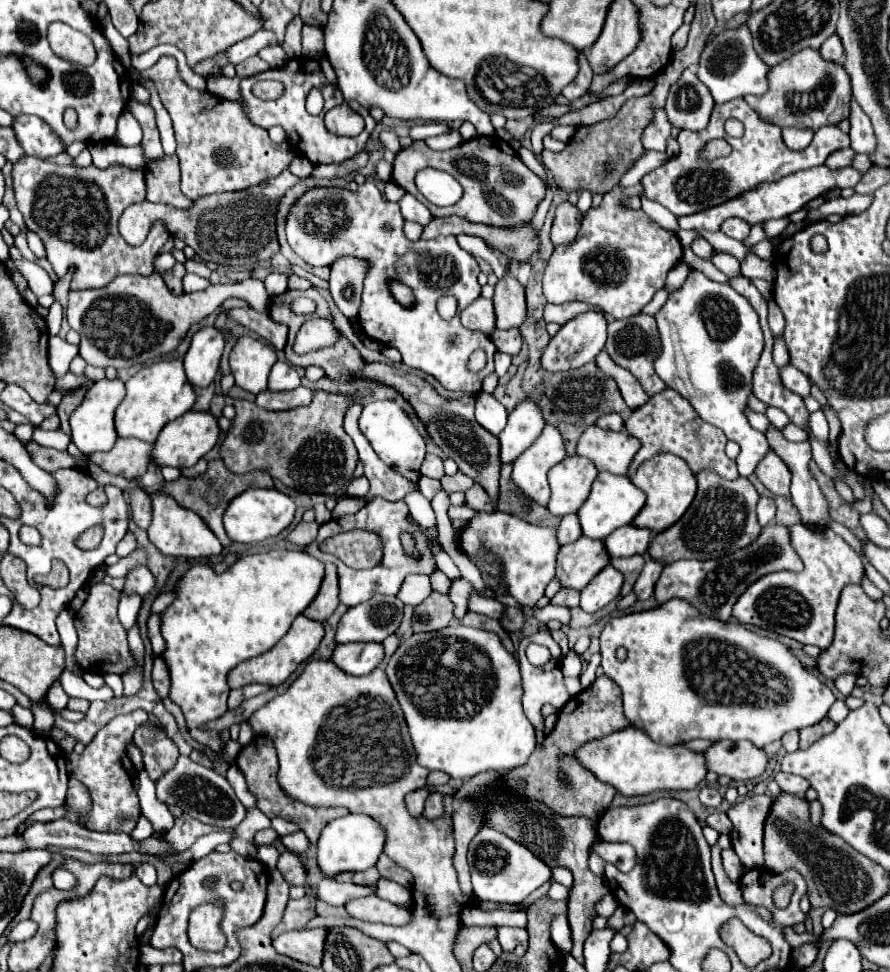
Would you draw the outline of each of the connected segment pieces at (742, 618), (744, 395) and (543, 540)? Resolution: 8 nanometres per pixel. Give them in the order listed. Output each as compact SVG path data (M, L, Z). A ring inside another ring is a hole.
M802 523L792 525L790 545L804 561L804 571L778 571L760 577L740 595L732 615L740 623L756 625L778 635L786 635L802 645L816 645L824 651L834 639L834 611L840 591L848 583L860 583L864 565L856 551L830 529L816 531Z
M690 271L678 293L674 291L656 313L656 323L662 339L656 373L670 389L686 397L706 423L720 427L728 439L742 447L736 457L738 473L750 477L770 449L764 433L752 429L746 417L752 375L764 345L756 311L728 281L718 283L700 271Z
M480 511L468 521L466 529L460 533L460 549L470 557L478 557L478 559L486 557L484 551L494 555L500 561L502 575L498 583L498 577L492 577L488 571L478 567L486 587L488 589L504 587L506 593L518 601L520 607L534 607L538 599L544 595L546 585L554 579L556 553L560 545L556 541L556 529L536 527L514 515L500 513L500 511L492 511L492 513Z

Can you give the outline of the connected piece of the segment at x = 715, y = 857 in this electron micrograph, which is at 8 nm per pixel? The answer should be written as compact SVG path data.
M714 845L712 847L712 871L714 871L714 877L716 877L716 883L718 883L718 891L720 891L720 897L724 903L728 905L744 905L744 897L742 897L742 891L738 885L734 885L732 881L728 881L724 869L722 869L722 861L720 861L720 847Z

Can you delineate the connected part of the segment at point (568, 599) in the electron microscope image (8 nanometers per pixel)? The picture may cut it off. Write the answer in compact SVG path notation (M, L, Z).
M560 589L552 599L550 603L552 605L564 605L564 607L578 607L578 591L576 589Z

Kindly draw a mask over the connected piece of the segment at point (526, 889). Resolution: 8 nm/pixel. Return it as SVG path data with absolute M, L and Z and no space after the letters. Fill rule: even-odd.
M480 829L468 847L468 865L472 873L474 895L480 901L498 901L498 903L522 903L534 889L548 883L552 869L540 861L536 855L528 853L522 845L516 845L504 833L492 829Z

